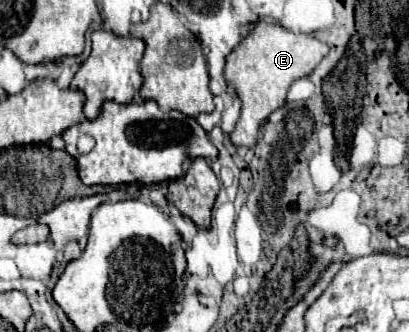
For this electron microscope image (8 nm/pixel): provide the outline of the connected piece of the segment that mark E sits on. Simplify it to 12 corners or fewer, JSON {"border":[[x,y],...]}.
{"border":[[266,20],[224,68],[242,102],[230,134],[254,146],[328,46]]}

